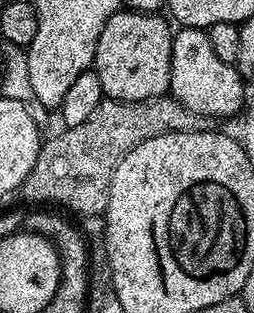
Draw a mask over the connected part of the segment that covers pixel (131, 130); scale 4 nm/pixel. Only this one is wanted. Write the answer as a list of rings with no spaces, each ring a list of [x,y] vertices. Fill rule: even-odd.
[[[168,93],[147,101],[119,101],[106,97],[101,100],[101,104],[95,109],[95,113],[91,113],[91,117],[87,117],[87,121],[83,121],[83,125],[65,127],[54,139],[46,138],[42,142],[39,157],[35,157],[35,165],[31,169],[31,173],[27,173],[27,177],[21,186],[20,198],[25,198],[29,202],[26,204],[29,205],[49,204],[56,205],[58,208],[66,207],[66,209],[61,209],[66,212],[74,211],[74,213],[69,212],[74,216],[104,216],[105,206],[109,200],[109,182],[115,173],[117,162],[128,151],[135,149],[135,145],[147,141],[151,137],[159,137],[168,131],[207,131],[214,126],[214,123],[214,119],[211,117],[191,113],[191,109],[187,109],[179,100],[174,99]]]

